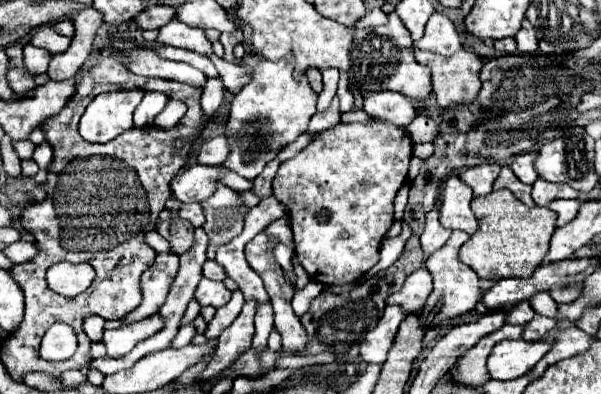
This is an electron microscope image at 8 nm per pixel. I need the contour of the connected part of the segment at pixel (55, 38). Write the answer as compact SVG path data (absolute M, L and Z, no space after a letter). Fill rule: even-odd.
M41 26L33 36L31 36L31 44L35 46L43 46L45 50L49 50L51 54L61 54L69 48L71 38L61 36L53 30L53 26Z

